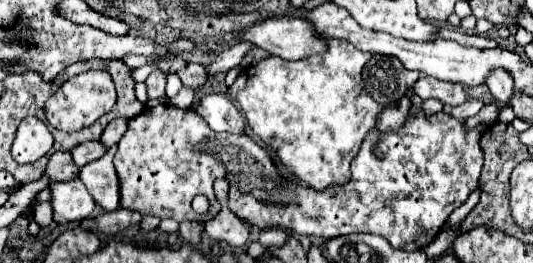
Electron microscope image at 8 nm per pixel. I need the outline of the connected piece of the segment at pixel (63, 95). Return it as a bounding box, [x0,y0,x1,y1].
[46,70,116,132]

